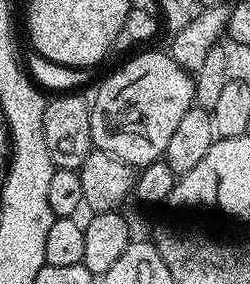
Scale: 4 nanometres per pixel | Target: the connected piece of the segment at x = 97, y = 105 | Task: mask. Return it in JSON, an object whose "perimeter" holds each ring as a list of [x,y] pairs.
{"perimeter":[[[150,51],[135,52],[127,65],[120,66],[111,77],[104,78],[98,94],[92,97],[90,106],[94,149],[112,155],[131,167],[151,165],[153,161],[159,160],[165,154],[168,142],[171,141],[176,126],[180,124],[180,119],[184,119],[184,115],[195,104],[195,78],[192,74],[175,63],[170,58],[169,52],[146,52]]]}

